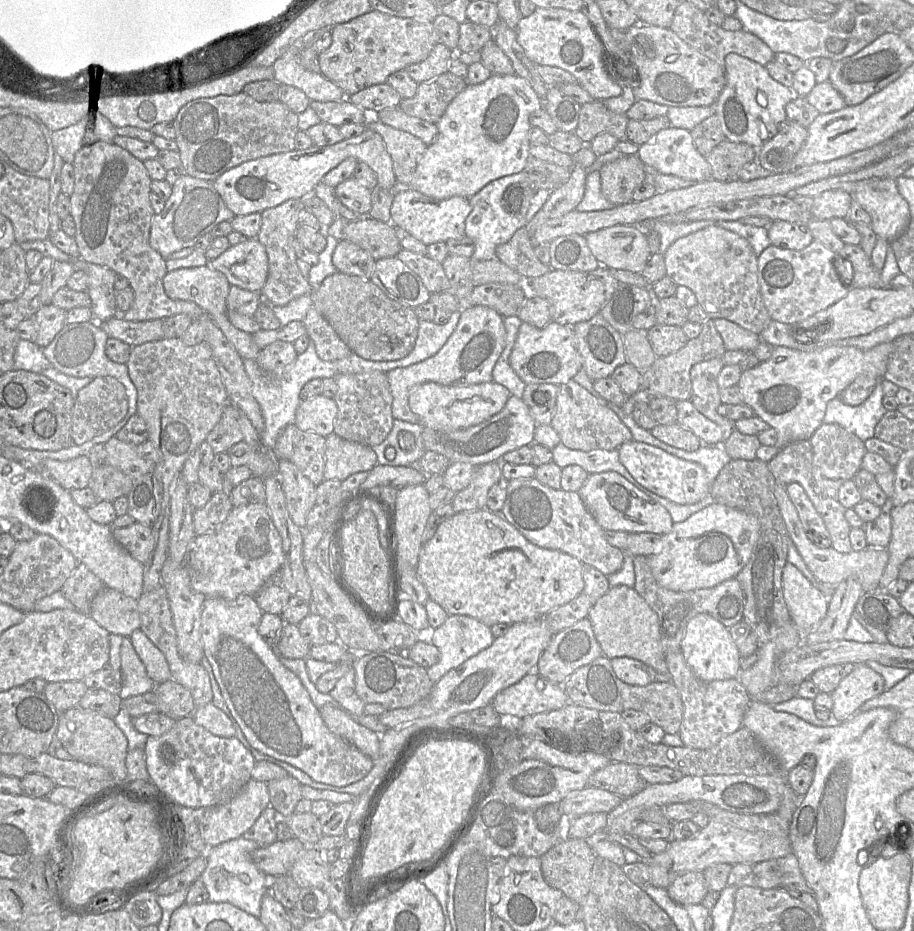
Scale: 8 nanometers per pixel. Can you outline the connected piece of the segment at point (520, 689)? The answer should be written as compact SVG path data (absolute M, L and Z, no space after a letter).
M526 674L519 682L495 695L491 705L500 715L518 718L558 710L569 703L562 684L540 674Z

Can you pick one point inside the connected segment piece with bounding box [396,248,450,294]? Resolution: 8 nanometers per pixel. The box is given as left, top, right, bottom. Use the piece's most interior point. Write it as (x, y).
(431, 272)

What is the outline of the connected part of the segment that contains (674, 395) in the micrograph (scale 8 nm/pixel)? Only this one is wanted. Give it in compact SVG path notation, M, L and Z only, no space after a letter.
M708 319L702 324L698 337L689 339L684 347L667 356L657 357L655 362L642 372L642 388L647 389L656 397L667 397L678 400L690 400L692 383L690 371L696 363L722 357L726 352L723 339L713 324L713 319Z

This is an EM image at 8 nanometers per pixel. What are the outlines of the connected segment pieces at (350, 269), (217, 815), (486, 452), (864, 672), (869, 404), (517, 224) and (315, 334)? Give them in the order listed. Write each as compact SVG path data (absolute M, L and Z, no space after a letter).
M345 239L338 241L332 262L337 271L366 280L370 280L375 264L375 260L366 250Z
M250 779L227 803L207 808L200 819L200 833L207 847L237 839L250 829L261 812L270 805L267 783Z
M510 394L504 408L480 424L454 431L422 427L422 440L426 451L442 454L450 462L466 462L473 466L479 466L502 461L505 453L524 445L532 445L536 426L537 424L524 401Z
M856 664L855 669L843 678L830 694L833 700L831 714L844 722L855 715L860 707L885 691L883 677L867 664Z
M881 383L857 406L847 405L837 396L828 402L823 423L837 424L864 442L874 437L876 425L887 412L882 404L883 397Z
M521 171L516 174L504 176L489 182L478 193L469 198L472 207L465 220L465 235L474 243L474 252L471 258L474 260L491 260L497 258L495 250L498 245L508 242L514 233L526 225L533 216L542 208L552 191L538 189L530 200L525 218L520 217L518 212L511 212L506 205L503 194L512 184L527 180L528 172Z
M315 306L308 309L302 323L306 328L306 335L314 343L320 359L324 361L339 360L352 352Z

